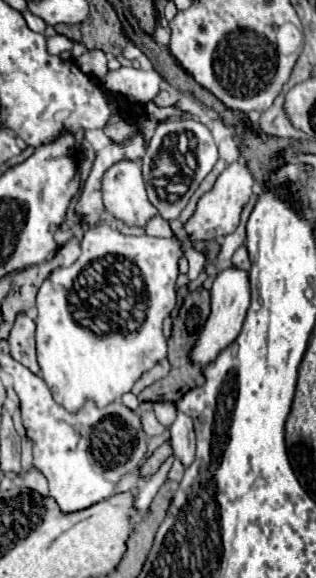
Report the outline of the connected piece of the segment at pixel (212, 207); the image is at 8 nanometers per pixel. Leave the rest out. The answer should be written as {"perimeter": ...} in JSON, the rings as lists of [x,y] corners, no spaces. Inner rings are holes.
{"perimeter":[[[239,160],[235,164],[229,164],[221,172],[221,176],[217,178],[213,190],[207,192],[199,200],[195,214],[185,224],[185,230],[187,230],[189,240],[191,242],[195,242],[195,240],[217,240],[221,236],[227,236],[229,232],[235,232],[237,230],[237,224],[241,220],[241,212],[247,206],[249,198],[253,196],[253,184],[255,184],[255,180],[253,180],[253,176],[251,176],[245,160]]]}

